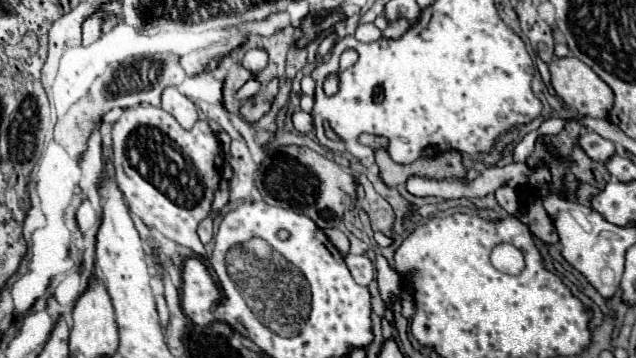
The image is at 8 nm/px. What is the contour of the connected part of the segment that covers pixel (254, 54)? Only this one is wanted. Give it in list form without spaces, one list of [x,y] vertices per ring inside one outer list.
[[[250,49],[250,51],[246,51],[242,65],[250,71],[260,71],[268,65],[268,53],[264,49]]]

